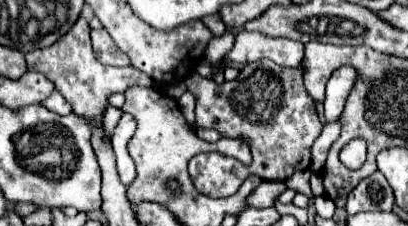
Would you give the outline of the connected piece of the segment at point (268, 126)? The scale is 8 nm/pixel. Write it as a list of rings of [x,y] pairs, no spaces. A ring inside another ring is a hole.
[[[271,59],[249,63],[241,69],[235,81],[217,85],[197,73],[185,79],[187,89],[197,97],[195,127],[217,129],[223,137],[247,135],[253,147],[253,163],[249,171],[261,179],[285,181],[295,171],[305,171],[311,165],[311,147],[323,125],[317,117],[315,99],[309,97],[303,85],[303,65],[281,67]],[[291,173],[291,175],[269,175]]]

